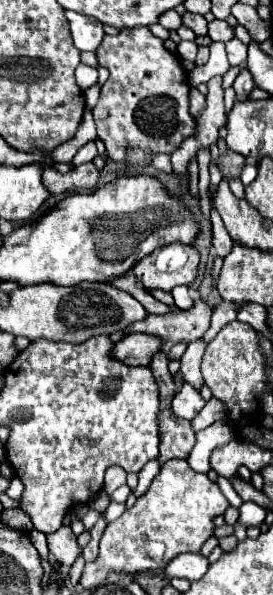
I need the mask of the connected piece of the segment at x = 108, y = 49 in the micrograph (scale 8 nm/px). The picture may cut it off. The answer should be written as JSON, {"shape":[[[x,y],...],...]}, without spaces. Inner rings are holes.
{"shape":[[[138,27],[132,31],[120,31],[118,35],[106,35],[100,43],[98,63],[110,71],[110,79],[100,91],[98,105],[92,109],[94,121],[98,127],[98,137],[106,145],[108,159],[128,165],[148,165],[152,155],[166,153],[170,155],[186,137],[194,133],[196,121],[188,113],[188,75],[180,67],[176,55],[166,51],[164,43],[150,33],[148,27]]]}

